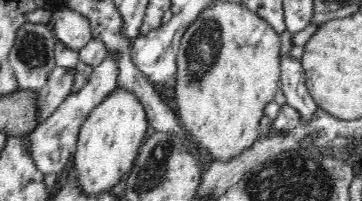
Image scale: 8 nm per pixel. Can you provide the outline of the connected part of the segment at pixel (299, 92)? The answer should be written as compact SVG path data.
M284 55L280 59L280 86L287 104L300 113L300 123L311 121L317 104L305 86L304 69L299 59Z

